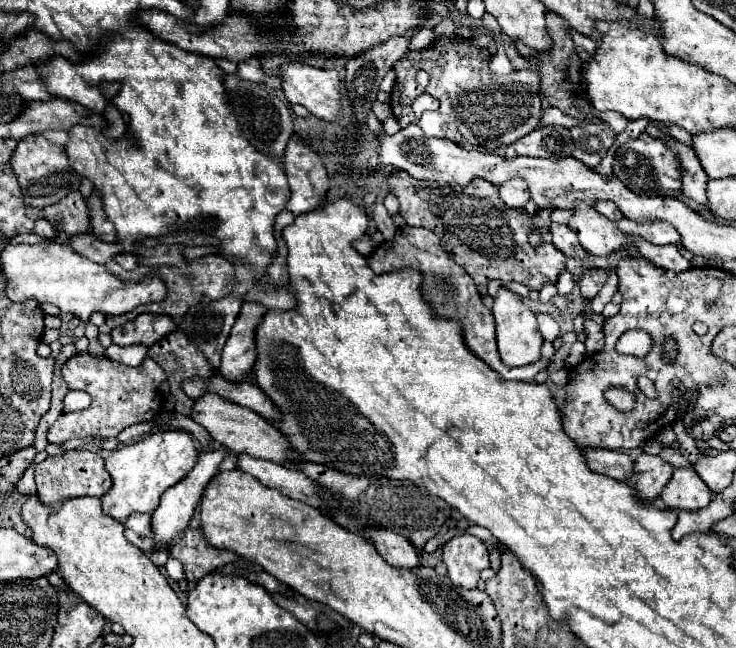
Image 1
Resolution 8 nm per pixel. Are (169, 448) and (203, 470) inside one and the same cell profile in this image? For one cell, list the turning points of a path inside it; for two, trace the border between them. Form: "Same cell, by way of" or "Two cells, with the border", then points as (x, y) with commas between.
Two cells, with the border (152, 513), (159, 506), (163, 492), (183, 480), (193, 469), (193, 466), (195, 466), (199, 459), (200, 451)

